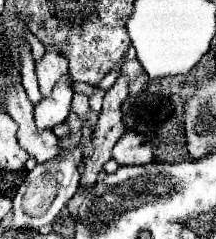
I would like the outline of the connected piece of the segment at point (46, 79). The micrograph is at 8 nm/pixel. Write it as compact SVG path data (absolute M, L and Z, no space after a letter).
M54 51L44 53L42 61L36 63L36 73L38 73L40 93L44 97L52 91L52 87L58 81L68 81L70 85L74 85L74 81L70 79L70 73L68 73L68 61L60 53L54 53Z

